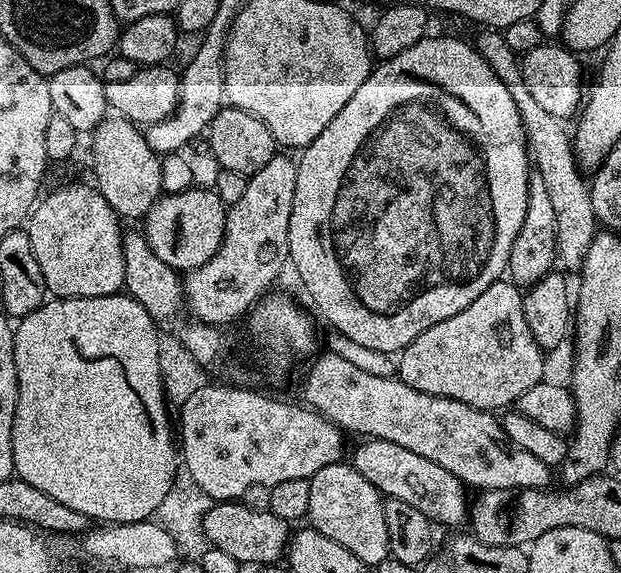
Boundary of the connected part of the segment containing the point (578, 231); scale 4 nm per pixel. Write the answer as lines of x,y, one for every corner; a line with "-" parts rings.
498,30
479,31
477,38
474,38
474,45
479,54
489,62
489,66
502,82
508,87
508,94
511,94
512,100
516,102
516,108
520,110
522,125
526,128
526,145
530,153
530,159
533,167
536,169
536,175
544,178
544,186
548,190
548,199
552,202
552,210
556,214
556,250
558,251
557,263
561,271
566,274
581,273
582,263
588,254
588,246
592,246
594,237
599,231
600,225
598,219
594,216
592,210
592,198
590,197
590,185
583,169
580,167
574,154
574,141
571,133
567,130
567,125
560,118
548,114
548,110
543,110
539,104
528,94
527,86
524,85
524,76
522,74
521,61
518,54
512,50
505,36

